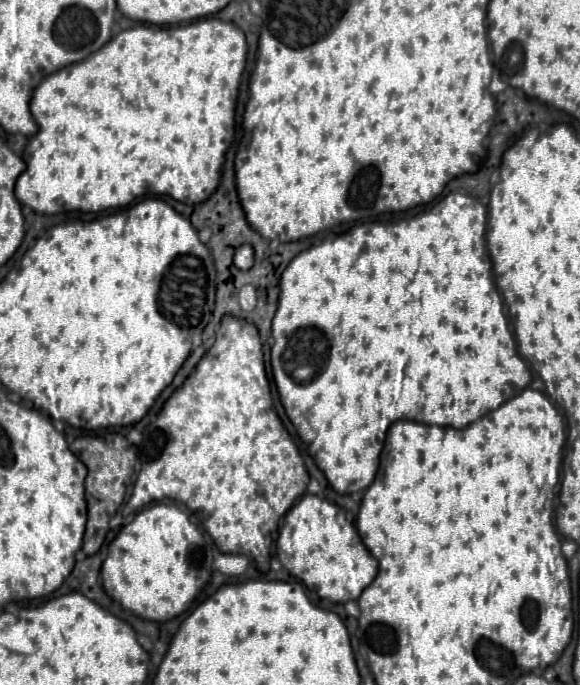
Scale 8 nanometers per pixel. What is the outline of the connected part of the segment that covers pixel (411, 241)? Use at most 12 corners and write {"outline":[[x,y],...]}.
{"outline":[[486,208],[360,224],[280,278],[274,382],[338,494],[386,432],[532,382]]}

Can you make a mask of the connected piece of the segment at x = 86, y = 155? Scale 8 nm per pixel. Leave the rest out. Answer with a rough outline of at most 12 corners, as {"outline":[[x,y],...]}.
{"outline":[[134,26],[46,76],[16,198],[206,202],[244,32]]}

